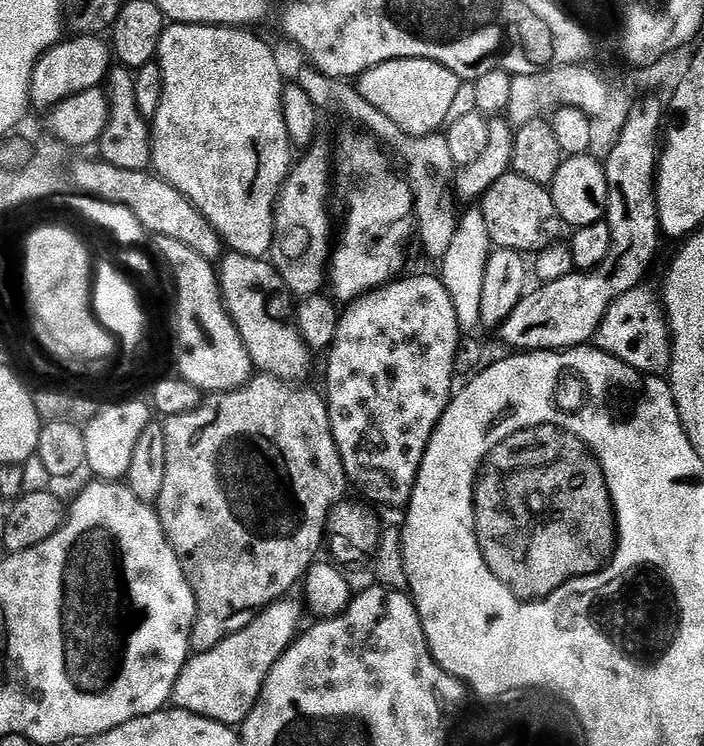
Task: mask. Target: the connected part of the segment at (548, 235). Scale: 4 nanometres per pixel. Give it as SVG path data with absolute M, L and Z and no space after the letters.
M511 170L486 190L478 207L482 218L486 218L486 234L490 234L496 248L535 254L561 239L562 221L551 191L545 185L530 182L530 178L522 178Z

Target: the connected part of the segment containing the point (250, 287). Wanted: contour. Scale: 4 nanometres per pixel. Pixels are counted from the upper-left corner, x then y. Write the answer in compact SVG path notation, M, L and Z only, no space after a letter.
M229 251L219 261L218 275L220 277L220 295L224 301L234 326L240 331L242 342L252 359L253 369L257 373L273 376L279 380L285 380L293 386L304 382L304 379L312 372L312 359L314 353L306 346L299 328L296 326L296 304L286 282L278 274L278 270L267 259L259 256L247 256Z

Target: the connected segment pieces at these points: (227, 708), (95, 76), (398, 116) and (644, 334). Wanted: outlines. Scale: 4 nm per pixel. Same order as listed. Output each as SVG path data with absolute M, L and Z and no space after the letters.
M292 598L277 600L240 632L226 637L214 650L195 653L185 664L172 691L171 703L219 724L243 725L262 694L262 686L280 655L298 635L300 608Z
M79 34L61 39L41 60L36 63L32 75L32 94L30 104L33 109L56 108L74 94L82 94L91 88L99 88L108 79L114 67L114 53L107 39L100 36L82 36Z
M392 59L364 72L356 87L370 104L397 122L404 133L422 137L445 127L453 115L462 81L452 70L432 59Z
M648 286L622 294L610 306L594 337L595 347L626 362L646 376L660 376L672 367L672 337L661 301Z

